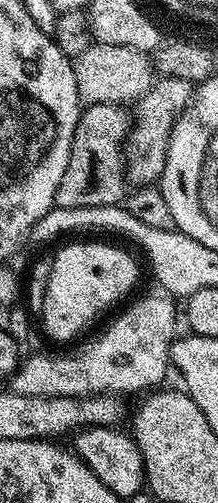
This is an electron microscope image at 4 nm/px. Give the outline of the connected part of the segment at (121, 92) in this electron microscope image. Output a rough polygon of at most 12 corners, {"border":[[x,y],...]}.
{"border":[[92,43],[74,57],[80,101],[126,105],[157,81],[148,53]]}

